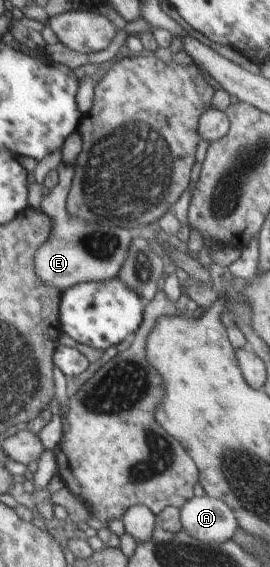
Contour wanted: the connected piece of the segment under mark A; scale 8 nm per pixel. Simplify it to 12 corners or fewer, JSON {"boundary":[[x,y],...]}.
{"boundary":[[207,494],[180,507],[183,530],[203,543],[232,539],[231,508]]}

